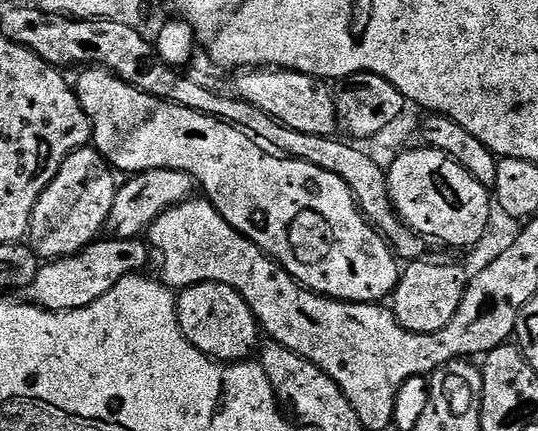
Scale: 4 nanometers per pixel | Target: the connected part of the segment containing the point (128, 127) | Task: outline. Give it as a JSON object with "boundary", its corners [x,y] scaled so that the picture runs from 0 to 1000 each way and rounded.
{"boundary":[[[171,153],[145,174],[151,176],[143,193],[139,183],[139,209],[151,251],[173,292],[171,339],[203,376],[204,387],[242,401],[288,392],[325,392],[348,401],[372,441],[374,434],[381,441],[375,443],[379,459],[416,503],[422,522],[481,568],[481,578],[498,587],[572,675],[606,684],[610,694],[636,694],[641,703],[706,705],[729,687],[745,647],[742,603],[723,575],[723,561],[680,513],[664,478],[664,459],[623,401],[608,401],[608,392],[593,392],[559,369],[496,355],[431,285],[416,285],[413,276],[379,267],[362,253],[303,239],[230,193],[219,174],[208,174],[193,155]]]}

